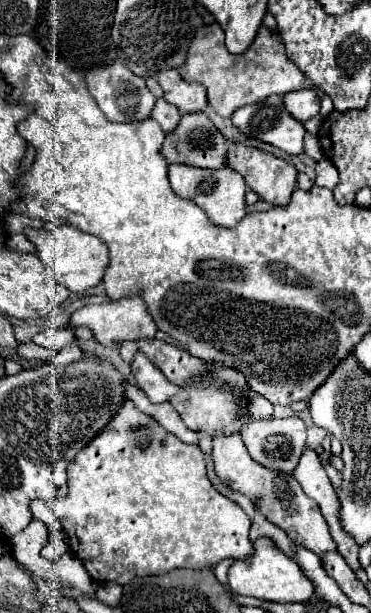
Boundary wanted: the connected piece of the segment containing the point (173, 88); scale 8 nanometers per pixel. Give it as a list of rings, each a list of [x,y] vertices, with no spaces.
[[[162,70],[162,74],[156,74],[156,80],[164,90],[164,100],[174,104],[180,114],[202,112],[208,106],[206,88],[202,84],[188,84],[178,70]]]

